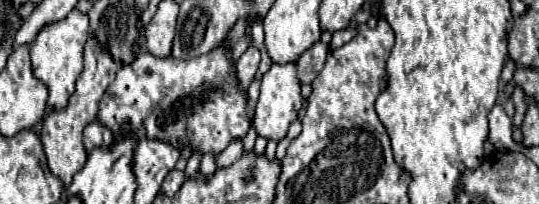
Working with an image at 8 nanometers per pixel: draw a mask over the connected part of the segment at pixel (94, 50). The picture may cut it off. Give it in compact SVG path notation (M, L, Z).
M89 39L85 45L85 67L81 77L77 79L77 89L69 99L69 105L63 111L51 111L45 119L43 119L43 127L41 127L41 143L43 143L43 151L47 155L47 163L49 163L49 171L61 179L63 187L67 187L71 183L71 177L81 171L81 167L85 165L87 153L83 149L83 129L93 123L93 119L97 117L97 105L99 99L103 97L105 89L109 87L109 83L113 83L115 73L119 69L119 63L115 63L111 59L109 53L105 53L101 49L101 45L95 39Z

